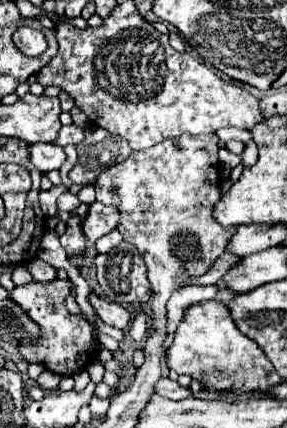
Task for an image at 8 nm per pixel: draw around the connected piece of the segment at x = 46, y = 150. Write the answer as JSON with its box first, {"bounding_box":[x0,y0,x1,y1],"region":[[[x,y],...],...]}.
{"bounding_box":[29,143,65,173],"region":[[[35,143],[35,145],[29,145],[29,157],[31,157],[31,163],[47,173],[47,171],[53,171],[53,169],[59,169],[65,161],[65,151],[63,147],[59,145],[53,145],[53,143]]]}

